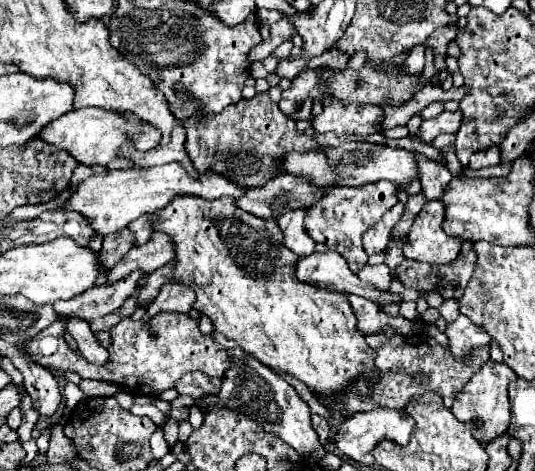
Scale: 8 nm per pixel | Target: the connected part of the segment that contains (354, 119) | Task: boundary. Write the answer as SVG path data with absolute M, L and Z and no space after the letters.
M331 99L323 101L323 113L313 121L313 129L319 133L335 133L335 135L373 135L381 133L381 123L383 123L383 109L367 105L365 109L357 105L343 107L341 101L333 103Z

